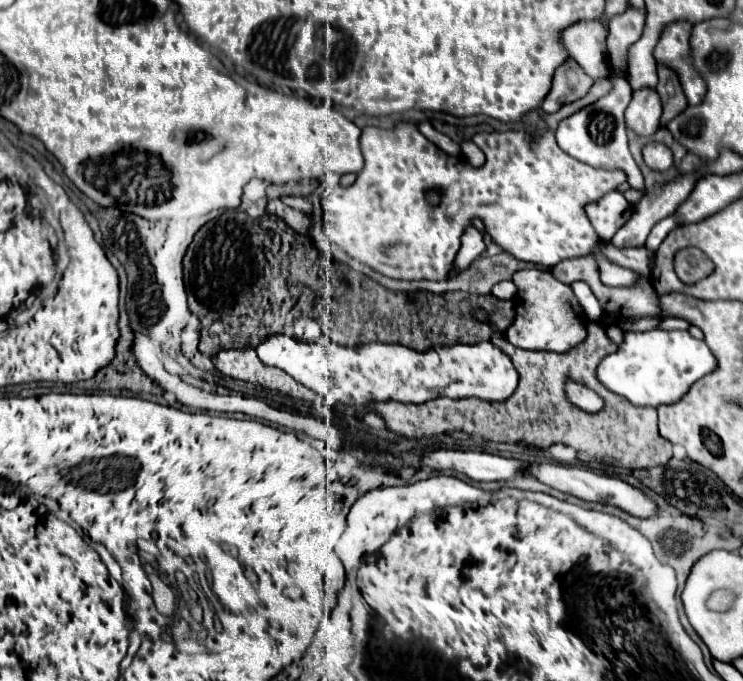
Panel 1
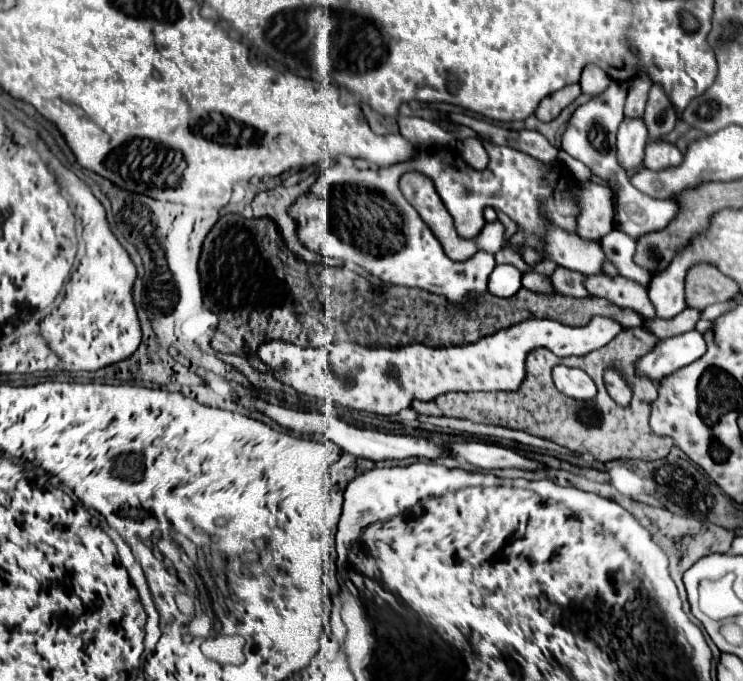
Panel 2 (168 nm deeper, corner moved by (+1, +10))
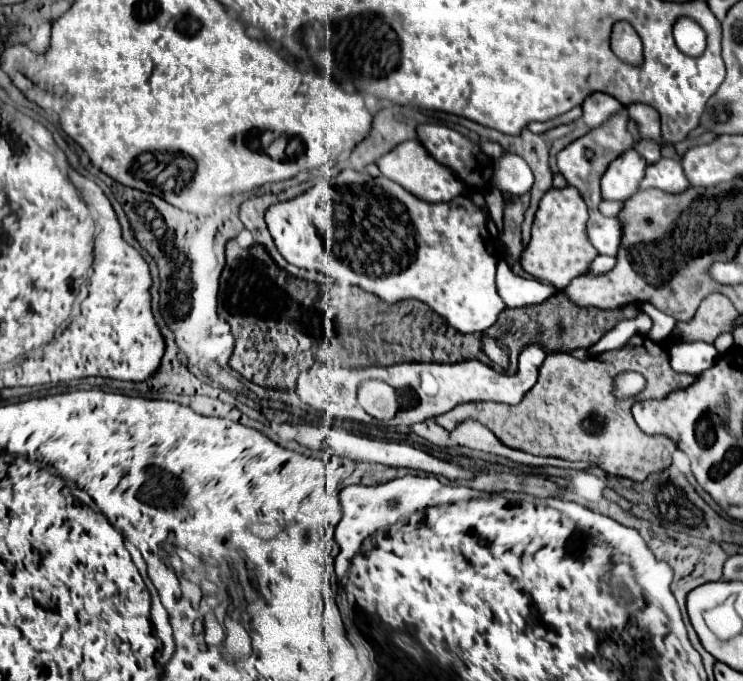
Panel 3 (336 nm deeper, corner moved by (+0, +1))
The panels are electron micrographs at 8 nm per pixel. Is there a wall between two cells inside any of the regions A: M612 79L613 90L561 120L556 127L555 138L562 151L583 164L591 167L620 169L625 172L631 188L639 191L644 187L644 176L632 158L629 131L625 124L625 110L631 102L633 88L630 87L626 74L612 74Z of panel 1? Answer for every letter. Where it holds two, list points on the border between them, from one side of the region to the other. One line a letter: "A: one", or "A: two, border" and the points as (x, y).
A: one

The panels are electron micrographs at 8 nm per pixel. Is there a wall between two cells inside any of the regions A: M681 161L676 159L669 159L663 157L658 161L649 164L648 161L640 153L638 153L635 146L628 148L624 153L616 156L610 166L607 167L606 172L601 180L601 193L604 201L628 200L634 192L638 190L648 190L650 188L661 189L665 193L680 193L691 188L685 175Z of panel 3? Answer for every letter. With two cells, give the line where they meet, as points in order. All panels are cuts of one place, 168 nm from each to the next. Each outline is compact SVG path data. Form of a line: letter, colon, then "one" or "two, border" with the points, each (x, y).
A: two, border (649, 164), (643, 171), (643, 176), (638, 183), (639, 189)

